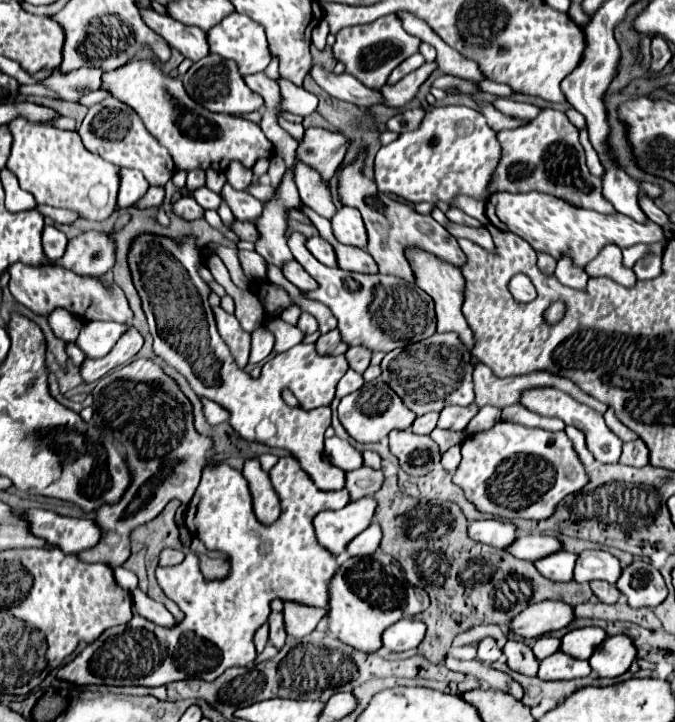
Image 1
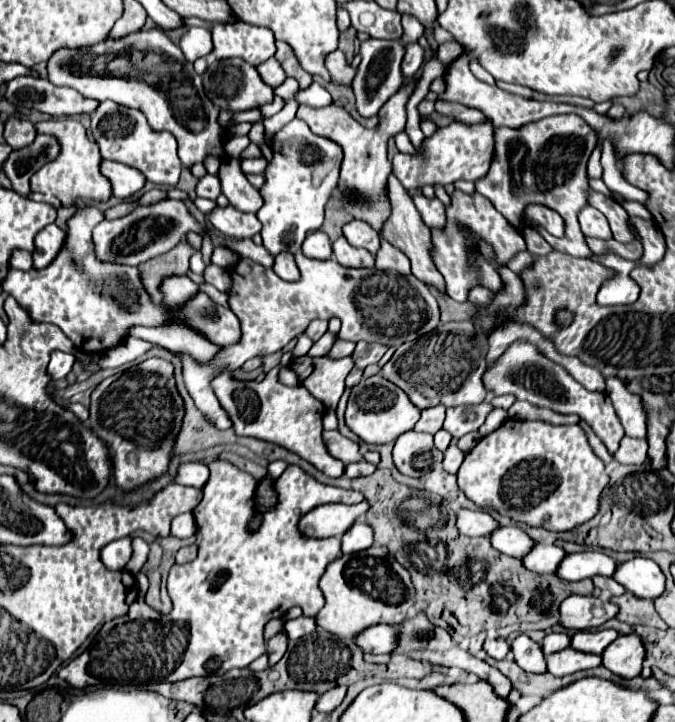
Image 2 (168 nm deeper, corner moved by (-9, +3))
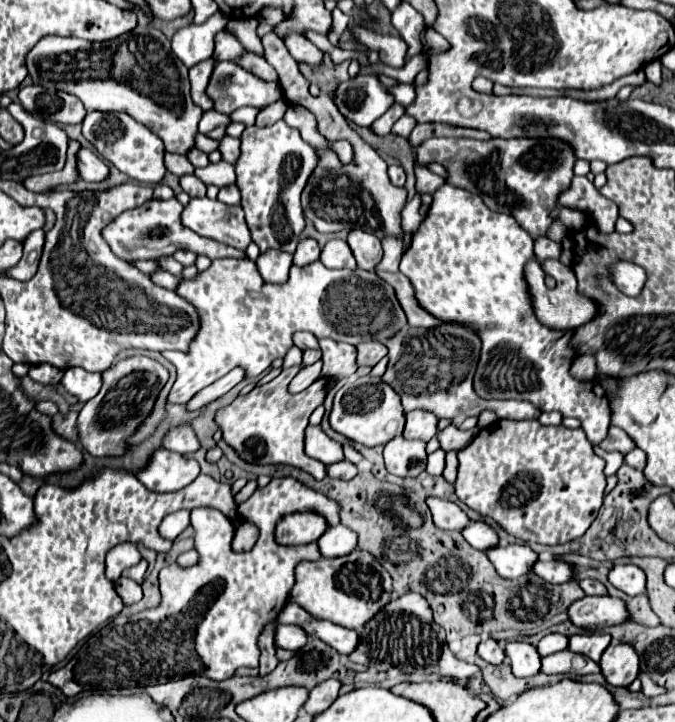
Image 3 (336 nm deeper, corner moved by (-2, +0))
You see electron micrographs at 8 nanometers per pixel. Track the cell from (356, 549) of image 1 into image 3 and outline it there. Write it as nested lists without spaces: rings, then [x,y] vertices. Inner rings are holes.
[[[344,525],[328,527],[326,533],[316,541],[322,557],[340,557],[356,549],[356,533]]]

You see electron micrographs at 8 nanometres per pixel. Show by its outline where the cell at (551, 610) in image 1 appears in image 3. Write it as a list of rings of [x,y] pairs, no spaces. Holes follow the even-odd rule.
[[[582,597],[574,601],[568,609],[570,621],[584,629],[602,629],[626,623],[630,619],[630,613],[626,609],[626,603],[618,597]]]

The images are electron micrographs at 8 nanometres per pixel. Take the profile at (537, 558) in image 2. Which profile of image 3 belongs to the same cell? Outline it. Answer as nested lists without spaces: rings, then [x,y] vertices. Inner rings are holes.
[[[496,545],[486,551],[492,561],[496,573],[504,579],[518,579],[530,573],[530,565],[538,559],[538,555],[528,545]]]

